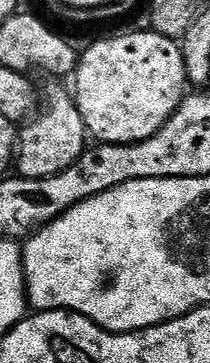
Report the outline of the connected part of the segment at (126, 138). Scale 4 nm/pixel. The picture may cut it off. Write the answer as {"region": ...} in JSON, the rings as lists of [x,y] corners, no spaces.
{"region":[[[147,32],[104,37],[85,53],[83,50],[79,58],[74,74],[74,100],[89,134],[97,142],[136,145],[150,139],[184,102],[188,76],[179,44],[171,37]]]}

